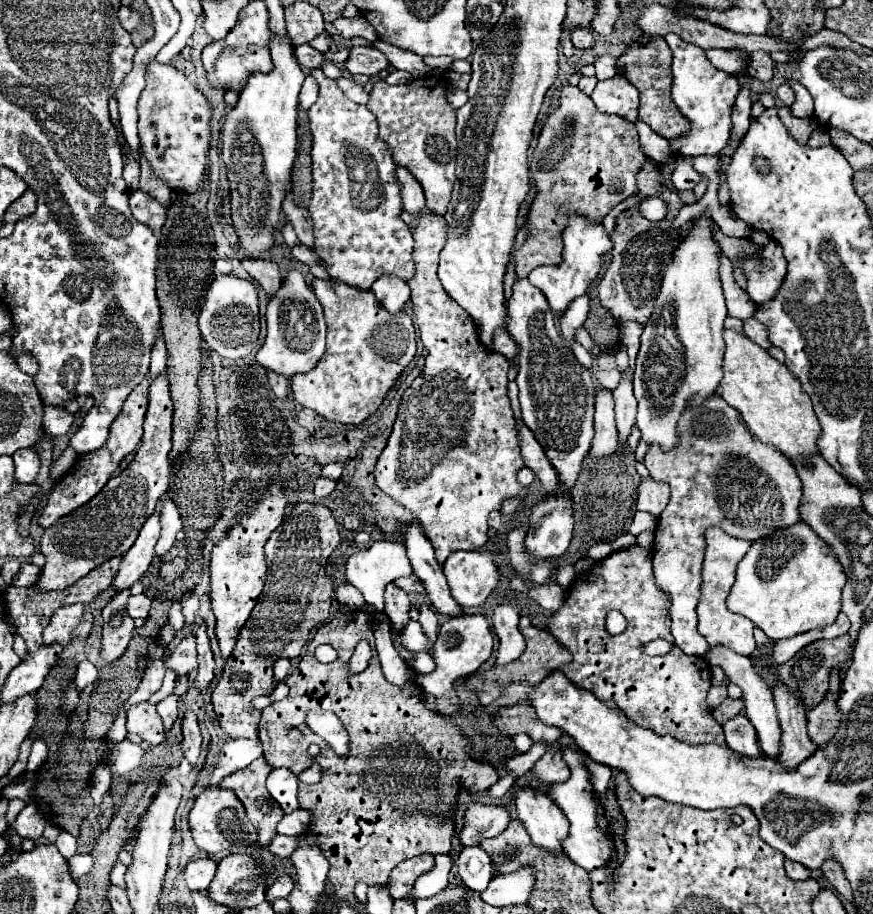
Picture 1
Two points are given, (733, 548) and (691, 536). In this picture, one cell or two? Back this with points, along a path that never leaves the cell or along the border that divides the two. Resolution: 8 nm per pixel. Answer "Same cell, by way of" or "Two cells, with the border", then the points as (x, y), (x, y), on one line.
Two cells, with the border (697, 621), (696, 609), (701, 599), (701, 570), (706, 550), (706, 540), (704, 537), (706, 529), (719, 527), (728, 535), (749, 541), (751, 544)

